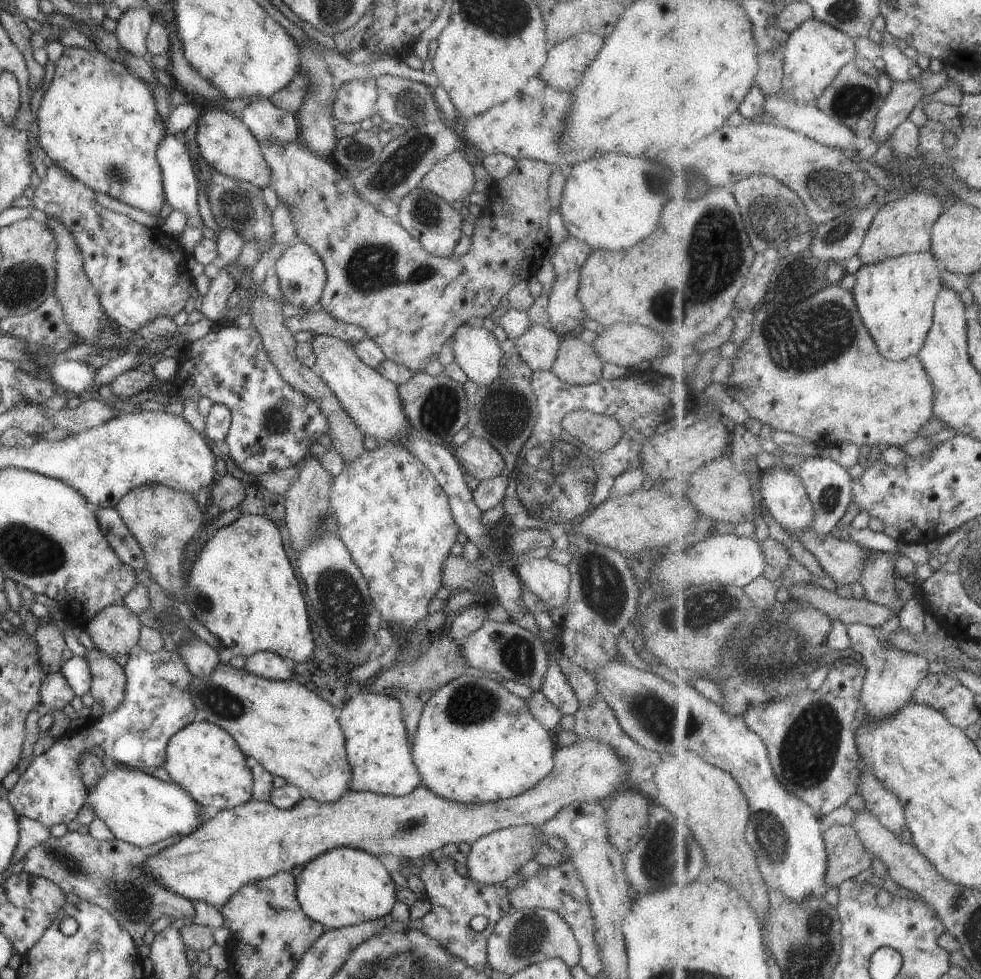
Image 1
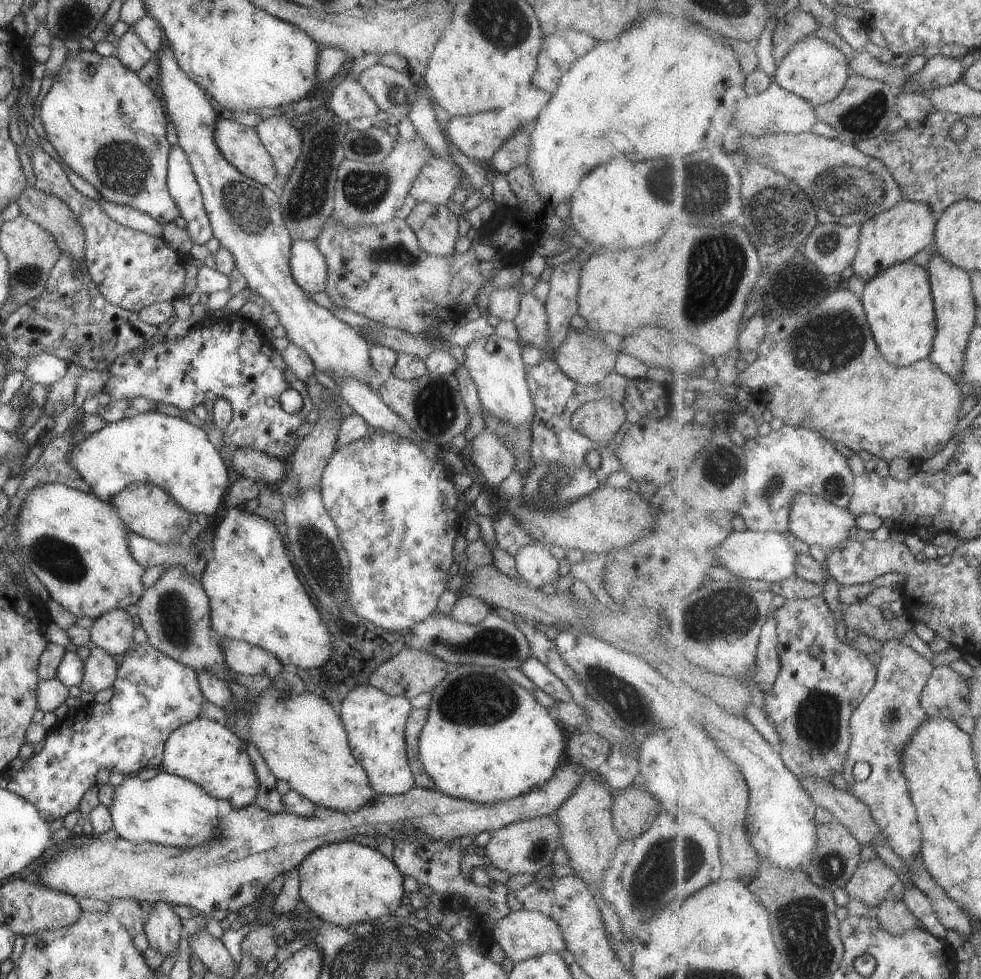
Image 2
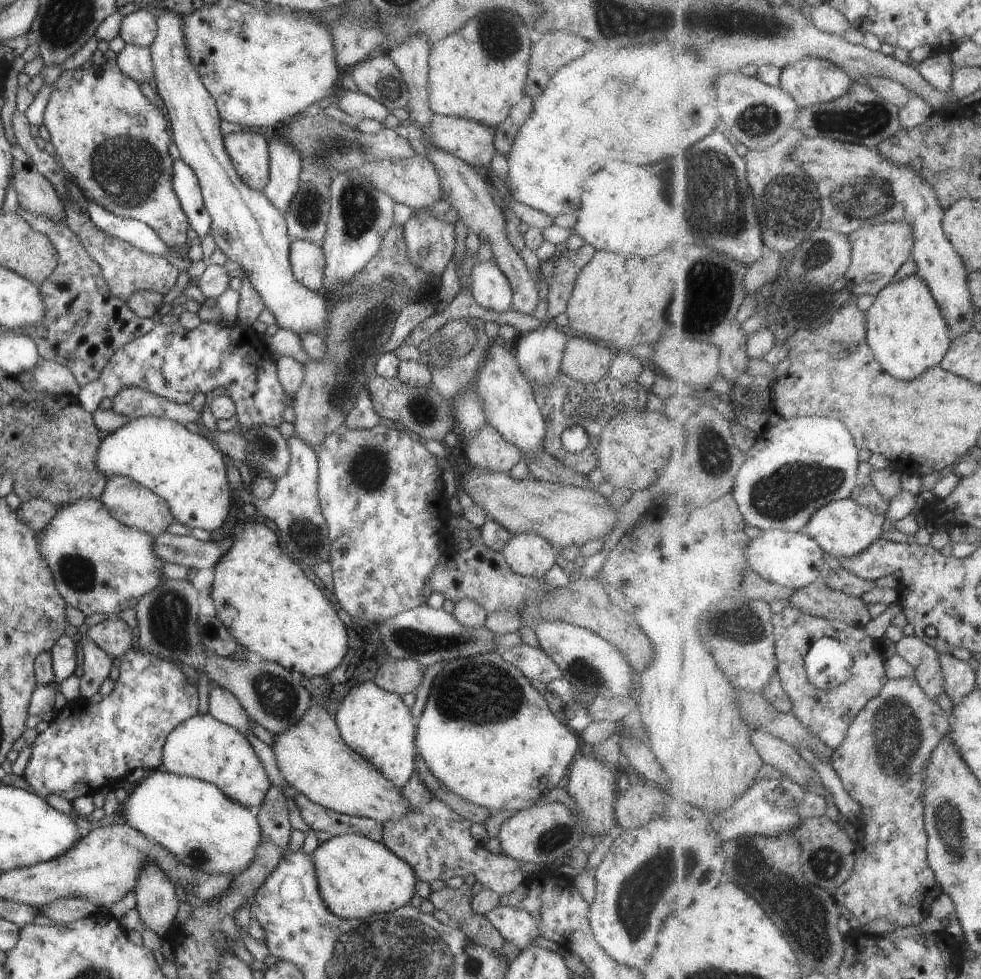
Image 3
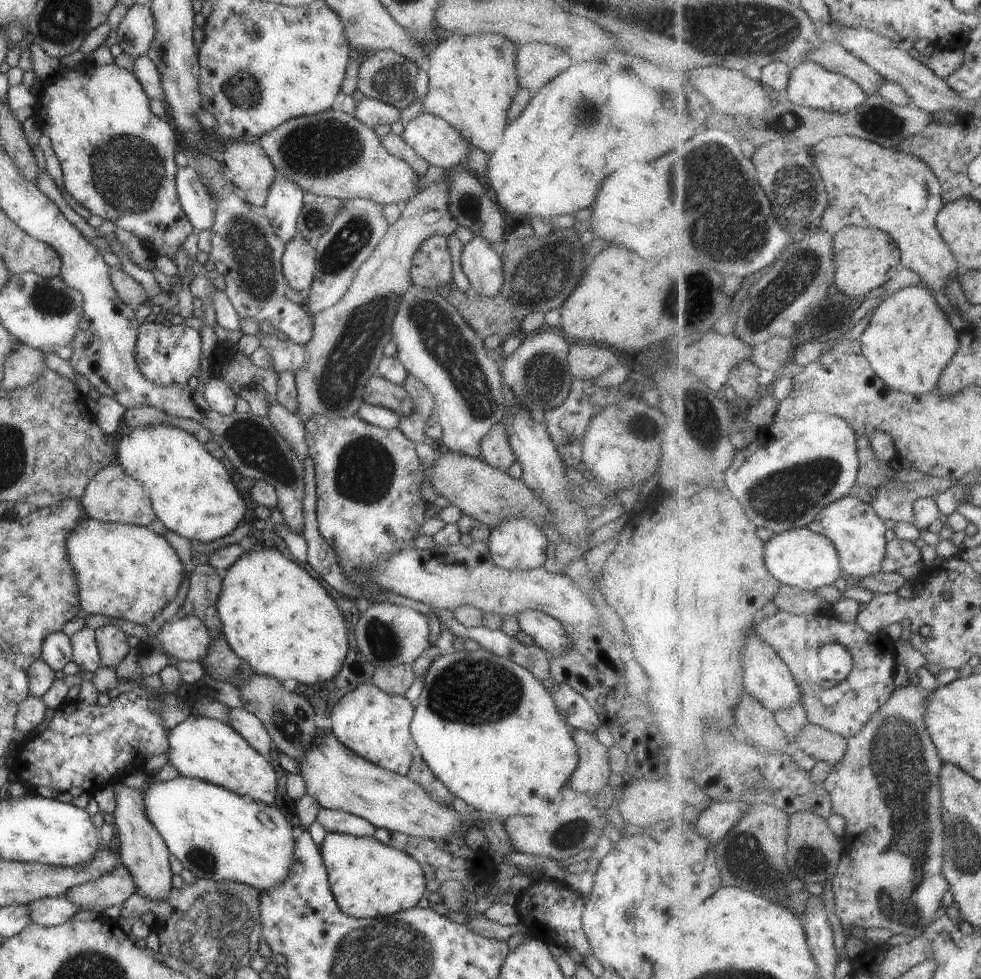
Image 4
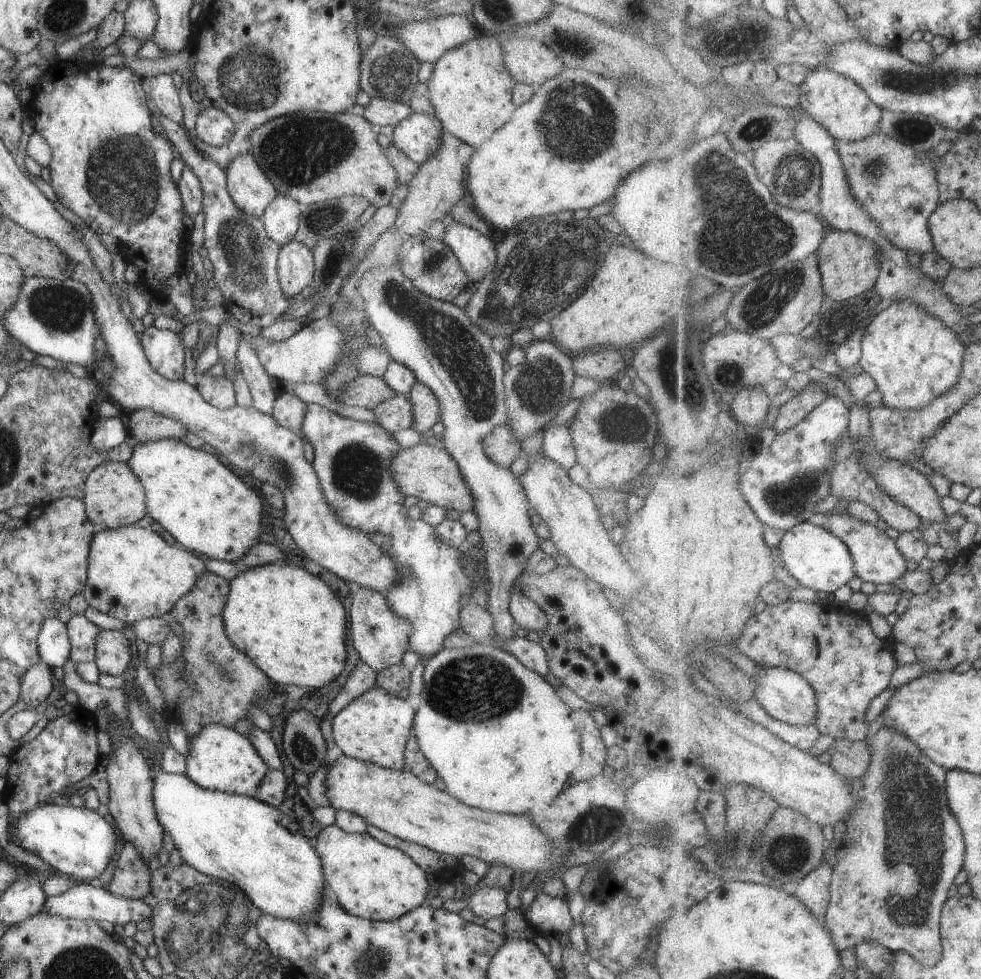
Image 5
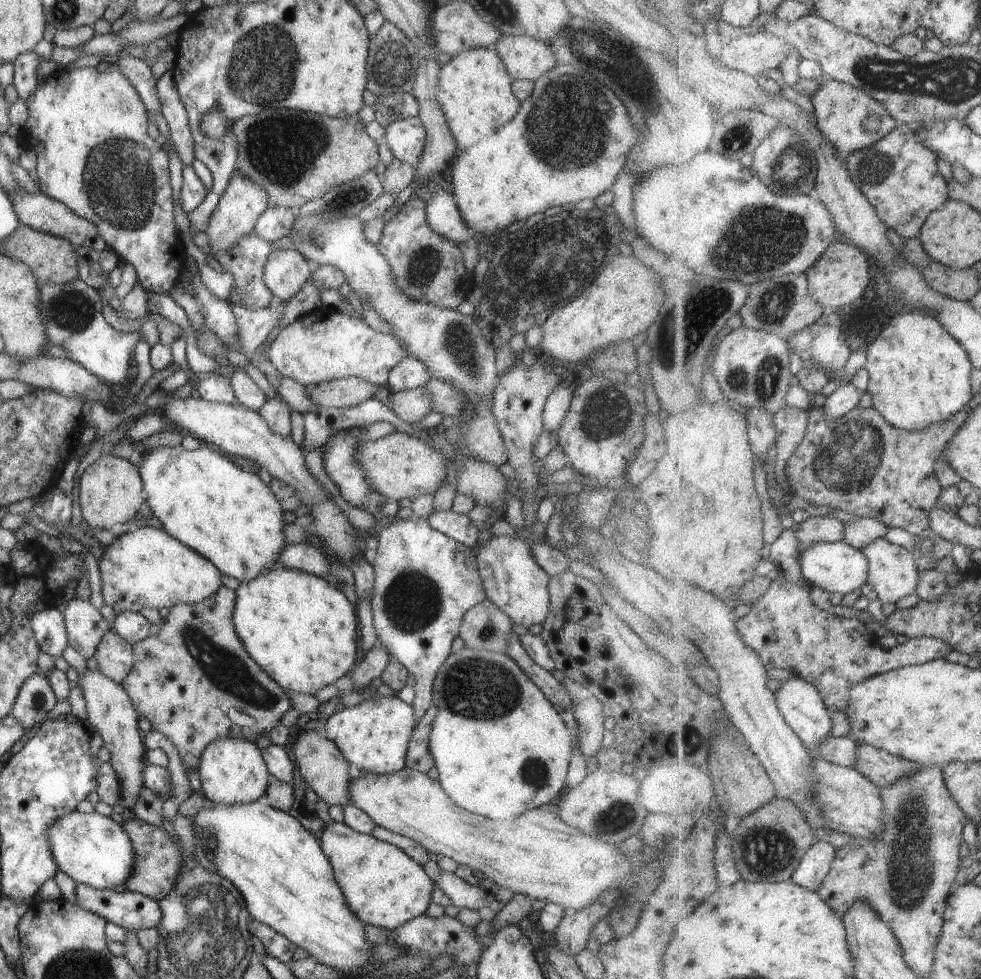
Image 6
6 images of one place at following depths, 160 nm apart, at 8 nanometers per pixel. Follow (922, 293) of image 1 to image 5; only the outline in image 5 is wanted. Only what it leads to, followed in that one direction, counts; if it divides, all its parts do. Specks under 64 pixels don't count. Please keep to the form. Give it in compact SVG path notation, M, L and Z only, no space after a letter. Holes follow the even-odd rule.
M917 301L895 302L875 316L863 333L862 356L864 372L877 382L885 406L912 411L932 403L959 382L965 351L958 334L939 317L927 313Z

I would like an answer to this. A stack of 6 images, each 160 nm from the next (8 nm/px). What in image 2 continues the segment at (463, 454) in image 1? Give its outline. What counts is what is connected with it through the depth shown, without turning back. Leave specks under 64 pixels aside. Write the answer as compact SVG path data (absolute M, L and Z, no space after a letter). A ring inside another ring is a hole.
M483 428L467 444L469 462L476 470L479 470L483 476L483 482L490 487L497 486L513 471L515 458L513 454L501 444L501 440Z

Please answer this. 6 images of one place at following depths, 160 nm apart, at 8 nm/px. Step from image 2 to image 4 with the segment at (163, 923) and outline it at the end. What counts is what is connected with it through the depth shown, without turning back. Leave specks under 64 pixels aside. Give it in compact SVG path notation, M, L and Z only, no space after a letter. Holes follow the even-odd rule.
M123 782L113 783L113 787L116 800L113 812L114 842L120 854L120 864L129 871L135 893L154 901L165 900L172 887L172 873L167 861L170 852L142 811L143 789L128 788Z

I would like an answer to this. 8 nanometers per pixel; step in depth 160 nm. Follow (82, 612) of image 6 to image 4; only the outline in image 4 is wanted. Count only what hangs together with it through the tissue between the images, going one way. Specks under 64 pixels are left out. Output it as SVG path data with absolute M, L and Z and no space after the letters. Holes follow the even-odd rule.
M84 626L73 633L69 640L72 648L71 661L75 662L81 671L92 673L100 666L93 629Z

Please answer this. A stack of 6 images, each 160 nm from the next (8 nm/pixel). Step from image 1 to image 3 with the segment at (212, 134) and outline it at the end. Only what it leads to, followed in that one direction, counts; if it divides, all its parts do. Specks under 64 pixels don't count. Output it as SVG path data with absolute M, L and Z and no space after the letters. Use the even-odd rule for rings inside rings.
M246 130L222 137L225 152L235 172L249 188L263 190L268 179L268 144L263 131Z

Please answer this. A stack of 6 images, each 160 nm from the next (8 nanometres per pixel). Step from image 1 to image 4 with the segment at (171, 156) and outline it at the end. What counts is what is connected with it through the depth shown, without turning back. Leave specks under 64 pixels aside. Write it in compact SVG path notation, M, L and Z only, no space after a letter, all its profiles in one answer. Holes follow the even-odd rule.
M189 164L176 170L176 193L195 231L208 229L214 219L211 196L199 180L196 170Z

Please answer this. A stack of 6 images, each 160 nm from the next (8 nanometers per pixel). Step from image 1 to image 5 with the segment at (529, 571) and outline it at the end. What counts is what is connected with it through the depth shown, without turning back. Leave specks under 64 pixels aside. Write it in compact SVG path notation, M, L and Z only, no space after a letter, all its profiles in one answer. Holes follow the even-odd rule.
M375 266L367 269L359 279L356 289L364 302L366 318L378 332L390 358L410 368L417 382L429 388L438 400L438 417L444 426L443 432L439 435L439 445L456 460L472 494L472 510L478 518L486 580L488 584L495 584L501 588L512 586L514 578L524 572L528 556L538 549L539 539L527 517L527 509L530 506L517 477L508 468L499 467L491 462L482 449L482 438L491 432L494 426L505 425L507 421L502 391L502 376L506 367L504 357L493 351L491 339L467 318L462 308L420 293L395 267Z

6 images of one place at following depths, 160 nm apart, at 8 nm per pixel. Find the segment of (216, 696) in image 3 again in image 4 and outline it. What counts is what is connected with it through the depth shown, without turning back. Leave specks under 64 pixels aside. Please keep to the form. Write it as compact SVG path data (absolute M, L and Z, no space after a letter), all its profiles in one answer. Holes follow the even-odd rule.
M241 707L228 709L228 724L265 757L272 749L273 742L264 724L254 714Z

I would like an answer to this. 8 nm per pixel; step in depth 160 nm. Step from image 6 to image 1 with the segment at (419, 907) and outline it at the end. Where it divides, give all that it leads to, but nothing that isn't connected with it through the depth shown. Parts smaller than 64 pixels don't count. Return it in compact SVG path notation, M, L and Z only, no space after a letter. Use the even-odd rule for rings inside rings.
M338 847L330 849L329 851L323 852L322 854L315 856L313 859L310 859L307 863L302 866L301 872L299 872L299 874L297 874L297 876L295 876L294 878L296 887L295 899L297 900L297 903L299 904L299 907L301 908L303 914L305 914L305 916L307 916L307 918L309 918L310 920L313 920L313 922L317 922L318 924L325 926L325 928L331 929L339 929L342 927L353 926L367 921L371 922L371 920L377 920L377 918L380 917L386 917L391 911L394 902L396 901L395 892L397 887L392 882L389 876L390 866L386 863L382 863L376 857L377 856L373 854L358 849L353 849L350 847Z

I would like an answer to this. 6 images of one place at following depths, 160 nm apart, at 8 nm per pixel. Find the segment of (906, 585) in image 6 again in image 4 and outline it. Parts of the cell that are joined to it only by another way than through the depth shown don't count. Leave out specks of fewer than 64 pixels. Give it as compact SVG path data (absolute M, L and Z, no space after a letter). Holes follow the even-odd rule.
M849 494L825 507L809 527L833 541L837 552L840 553L841 564L846 574L851 577L866 577L881 573L881 565L888 547L885 538L885 530L888 528L885 520L875 514L871 503L861 502Z

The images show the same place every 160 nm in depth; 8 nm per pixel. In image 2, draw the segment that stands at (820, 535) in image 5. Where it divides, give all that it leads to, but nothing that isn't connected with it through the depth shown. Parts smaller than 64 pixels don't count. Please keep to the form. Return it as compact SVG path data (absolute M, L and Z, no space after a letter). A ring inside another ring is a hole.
M746 530L733 532L725 544L717 550L719 566L726 568L731 574L742 580L759 580L777 583L787 578L797 576L797 558L799 552L789 542L789 535L786 537L779 532L762 532Z

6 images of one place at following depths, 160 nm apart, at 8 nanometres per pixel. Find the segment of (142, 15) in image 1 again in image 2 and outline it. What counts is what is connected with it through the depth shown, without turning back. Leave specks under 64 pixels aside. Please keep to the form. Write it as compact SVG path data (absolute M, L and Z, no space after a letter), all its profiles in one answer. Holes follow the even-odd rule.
M129 27L127 32L116 39L114 43L115 58L121 62L123 68L129 68L133 72L139 71L153 56L133 32L133 28Z

